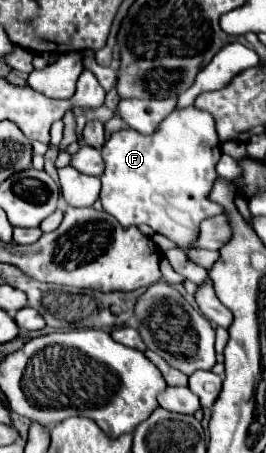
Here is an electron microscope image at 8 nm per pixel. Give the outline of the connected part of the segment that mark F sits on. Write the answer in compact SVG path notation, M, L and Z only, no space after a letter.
M195 107L173 111L151 135L119 129L103 147L105 171L101 173L103 189L99 199L103 209L123 227L147 223L155 233L169 237L179 247L191 247L197 223L221 213L221 207L207 199L217 179L215 163L219 157L221 145L213 117Z

